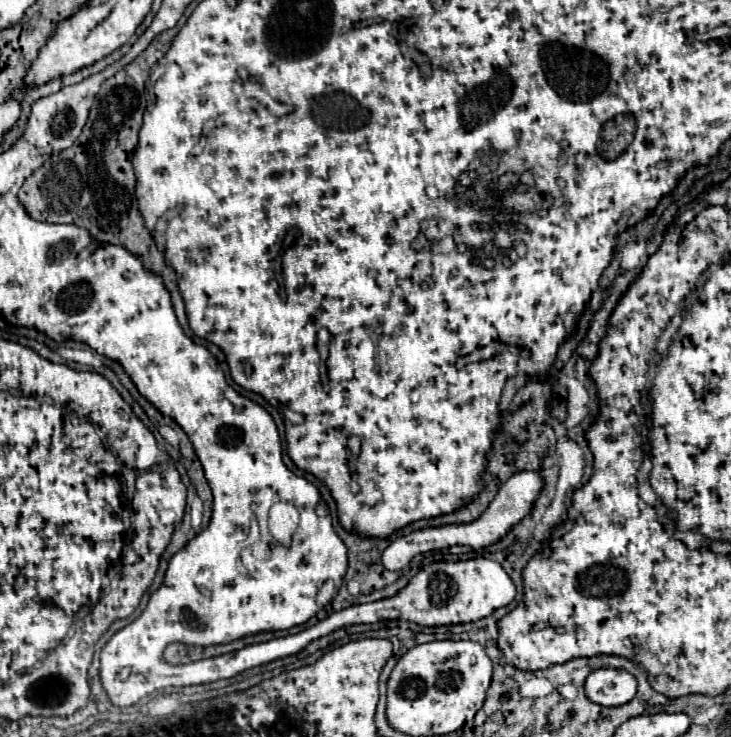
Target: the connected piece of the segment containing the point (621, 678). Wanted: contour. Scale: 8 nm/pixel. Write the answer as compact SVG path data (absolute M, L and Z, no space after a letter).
M602 667L588 675L586 679L586 695L604 707L618 707L634 699L636 695L636 679L624 669Z

